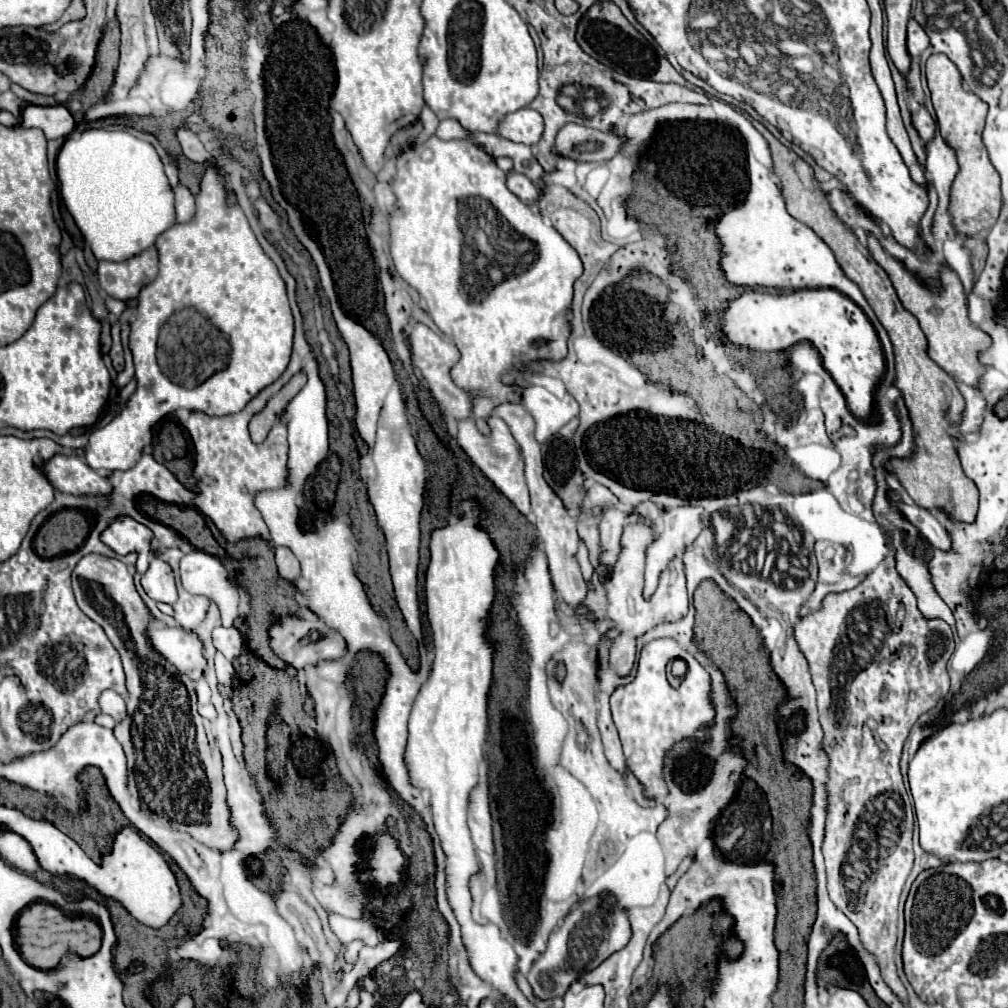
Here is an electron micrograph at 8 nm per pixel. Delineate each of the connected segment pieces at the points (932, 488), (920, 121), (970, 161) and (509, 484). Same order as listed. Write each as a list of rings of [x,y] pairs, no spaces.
[[[754,122],[758,132],[766,138],[770,152],[772,152],[772,166],[774,174],[780,178],[782,196],[786,200],[786,210],[796,220],[810,226],[834,252],[836,262],[840,264],[842,272],[858,284],[862,294],[866,296],[868,304],[872,306],[874,314],[878,316],[880,324],[886,328],[896,356],[896,388],[902,392],[902,398],[908,408],[908,416],[912,420],[914,428],[914,456],[910,458],[890,458],[892,474],[898,478],[898,482],[906,488],[910,498],[922,506],[922,508],[940,508],[942,512],[950,514],[956,520],[962,522],[974,522],[976,510],[978,510],[978,488],[970,478],[966,478],[958,454],[954,454],[954,442],[948,434],[950,428],[950,412],[952,410],[952,424],[958,424],[964,408],[964,398],[960,396],[956,382],[952,376],[948,376],[928,354],[926,354],[926,336],[920,330],[918,320],[904,310],[900,304],[892,282],[888,280],[886,272],[874,262],[866,246],[856,238],[856,234],[844,226],[836,212],[832,210],[828,202],[828,194],[820,188],[818,180],[814,178],[812,166],[808,166],[796,152],[780,144],[760,122]]]
[[[924,106],[918,112],[912,112],[912,126],[918,132],[918,136],[926,142],[934,136],[936,126],[934,126],[934,120],[932,120],[932,116],[928,114],[928,110]]]
[[[932,54],[926,62],[926,80],[928,80],[928,88],[930,88],[930,96],[932,96],[932,104],[936,110],[936,122],[938,122],[938,130],[942,134],[942,138],[946,140],[946,144],[956,152],[956,160],[958,160],[958,174],[952,182],[950,188],[950,218],[952,218],[952,226],[956,230],[956,234],[964,234],[964,236],[980,236],[984,230],[992,228],[996,224],[1000,206],[1002,206],[1002,198],[1000,198],[1000,178],[998,172],[994,170],[994,166],[990,166],[986,148],[982,146],[982,126],[986,120],[986,104],[980,98],[974,98],[974,94],[966,92],[962,88],[962,76],[958,74],[958,68],[944,56],[944,54]]]
[[[490,416],[488,420],[490,434],[480,434],[476,428],[474,418],[464,418],[458,420],[458,434],[456,442],[458,446],[468,454],[468,458],[484,472],[484,476],[518,508],[518,510],[530,510],[530,496],[526,490],[526,480],[524,480],[524,462],[522,454],[518,450],[518,444],[514,442],[514,436],[510,434],[510,428],[506,422],[502,422],[498,416]]]

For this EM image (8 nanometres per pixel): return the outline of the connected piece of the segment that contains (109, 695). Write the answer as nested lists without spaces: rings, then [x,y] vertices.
[[[112,690],[102,692],[102,696],[100,696],[100,710],[104,714],[112,716],[116,722],[122,722],[126,718],[126,714],[128,714],[126,712],[126,700],[120,694],[112,692]]]

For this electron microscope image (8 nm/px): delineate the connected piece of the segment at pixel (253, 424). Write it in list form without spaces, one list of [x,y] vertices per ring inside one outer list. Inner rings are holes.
[[[298,372],[274,398],[270,398],[270,402],[268,402],[258,414],[252,416],[252,420],[250,420],[250,424],[248,424],[252,442],[260,444],[260,442],[268,436],[270,428],[278,422],[278,418],[280,418],[280,414],[284,412],[284,408],[286,408],[286,404],[290,402],[290,398],[294,398],[304,384],[306,384],[306,376],[304,376],[302,372]]]

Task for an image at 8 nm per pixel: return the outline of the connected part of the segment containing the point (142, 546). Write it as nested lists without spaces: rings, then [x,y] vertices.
[[[118,518],[102,532],[102,542],[106,542],[116,554],[138,552],[136,566],[148,566],[152,556],[150,538],[152,532],[132,518]]]

